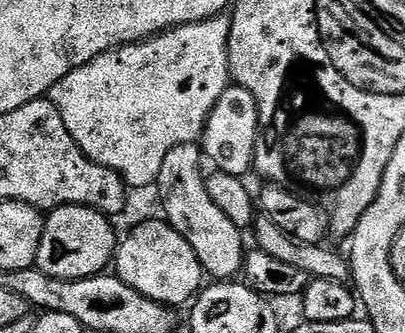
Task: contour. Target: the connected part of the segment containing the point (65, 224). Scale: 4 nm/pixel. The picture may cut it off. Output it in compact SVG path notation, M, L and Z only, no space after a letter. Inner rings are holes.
M77 205L50 212L43 220L41 249L37 253L39 270L58 279L91 279L104 274L112 266L117 250L117 235L115 239L111 223L100 211Z

